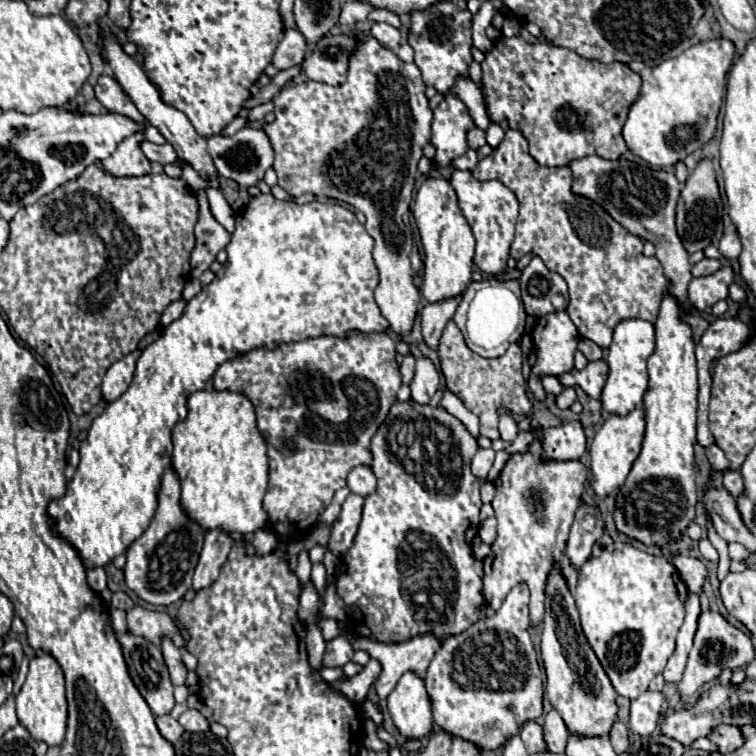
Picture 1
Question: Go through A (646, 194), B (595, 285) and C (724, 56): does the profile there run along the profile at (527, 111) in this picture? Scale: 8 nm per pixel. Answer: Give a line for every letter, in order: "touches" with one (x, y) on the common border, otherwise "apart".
A: touches (596, 156)
B: touches (530, 153)
C: touches (626, 117)

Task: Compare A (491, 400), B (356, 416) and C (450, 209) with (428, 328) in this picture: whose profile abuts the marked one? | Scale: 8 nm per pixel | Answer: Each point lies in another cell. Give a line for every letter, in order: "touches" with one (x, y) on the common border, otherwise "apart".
A: touches (441, 334)
B: apart
C: touches (432, 302)

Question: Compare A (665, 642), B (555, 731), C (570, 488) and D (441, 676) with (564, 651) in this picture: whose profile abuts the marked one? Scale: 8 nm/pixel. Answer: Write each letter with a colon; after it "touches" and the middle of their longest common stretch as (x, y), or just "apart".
A: touches (592, 647)
B: touches (562, 718)
C: touches (543, 592)
D: touches (544, 691)

